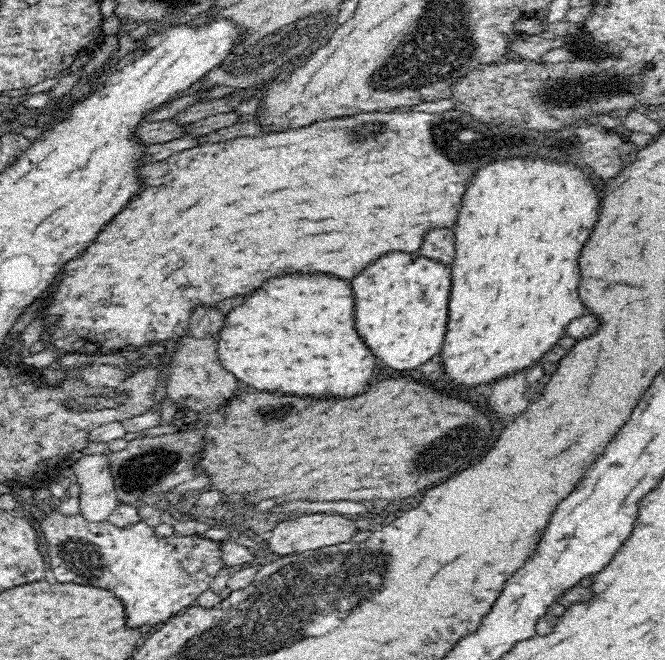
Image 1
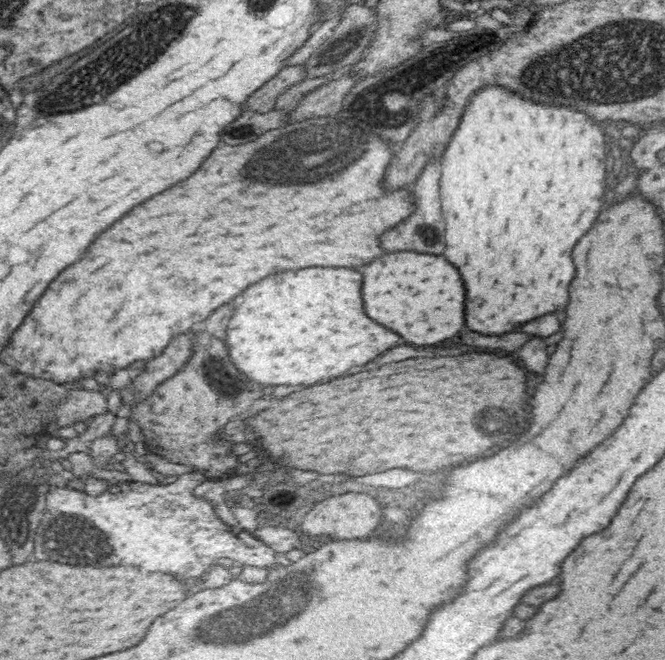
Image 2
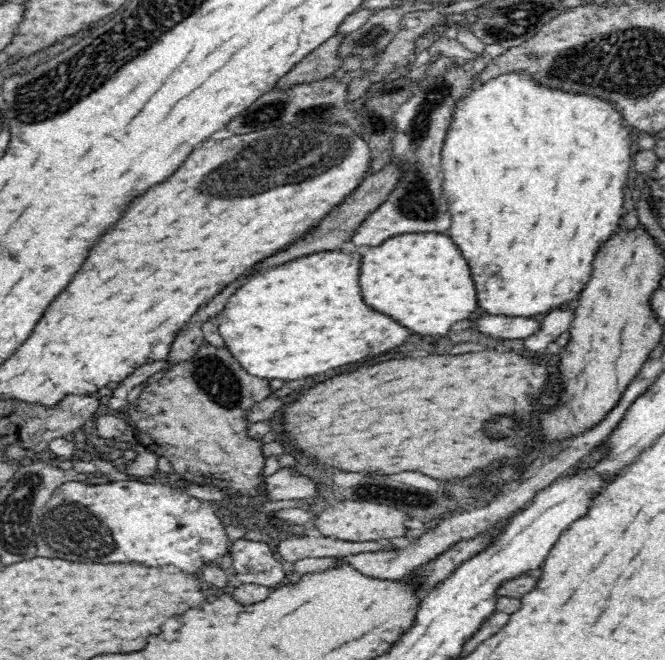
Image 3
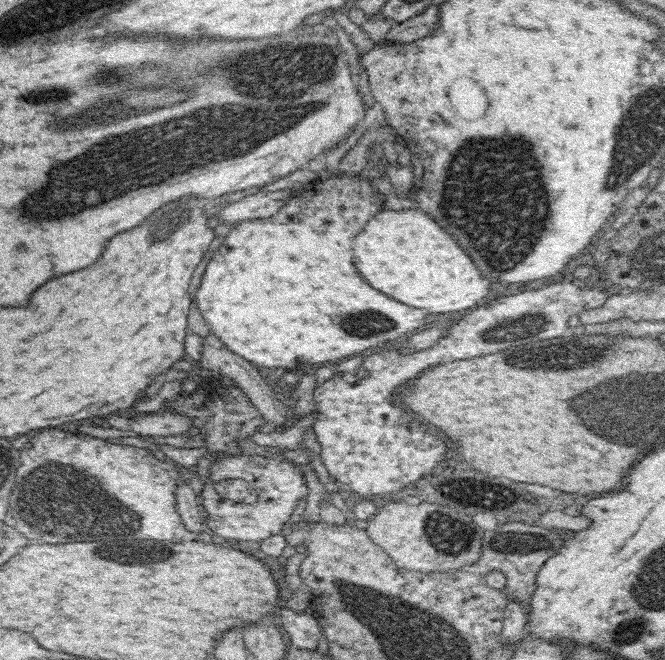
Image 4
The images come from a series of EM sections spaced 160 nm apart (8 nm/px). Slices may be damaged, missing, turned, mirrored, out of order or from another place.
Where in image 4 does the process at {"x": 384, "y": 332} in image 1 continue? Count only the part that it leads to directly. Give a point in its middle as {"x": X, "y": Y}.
{"x": 412, "y": 262}

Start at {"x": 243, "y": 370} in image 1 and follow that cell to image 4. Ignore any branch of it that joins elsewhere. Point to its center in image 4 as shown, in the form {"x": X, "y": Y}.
{"x": 286, "y": 292}

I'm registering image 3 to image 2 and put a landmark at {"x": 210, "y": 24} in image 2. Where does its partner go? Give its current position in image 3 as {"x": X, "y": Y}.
{"x": 214, "y": 11}

